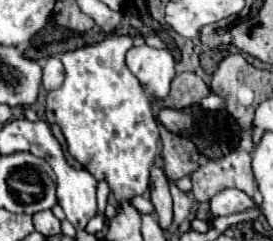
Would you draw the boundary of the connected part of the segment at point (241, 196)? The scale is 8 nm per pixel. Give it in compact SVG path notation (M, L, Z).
M226 188L212 198L212 216L242 212L242 210L248 210L252 206L254 206L254 200L248 198L242 190Z

